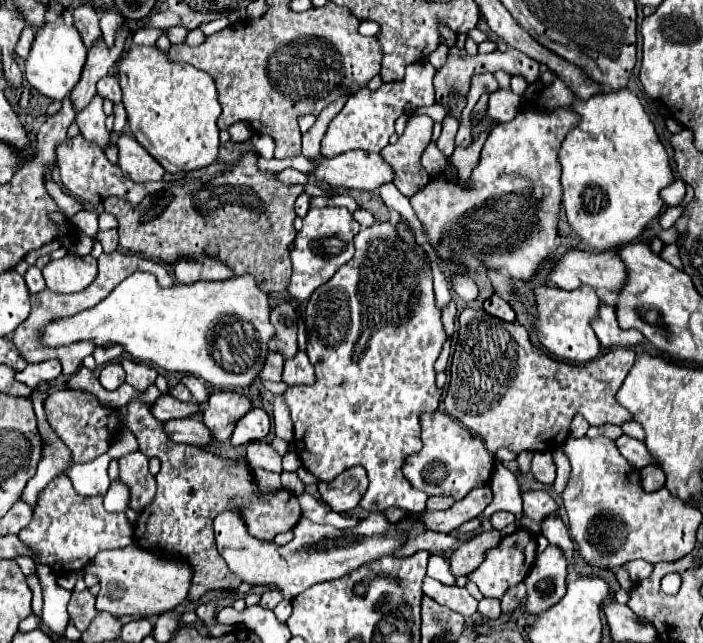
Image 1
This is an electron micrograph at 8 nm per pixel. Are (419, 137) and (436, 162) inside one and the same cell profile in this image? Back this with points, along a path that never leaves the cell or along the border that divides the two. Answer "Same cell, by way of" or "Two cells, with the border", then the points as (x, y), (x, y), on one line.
Two cells, with the border (429, 176), (428, 172), (425, 171), (421, 164), (421, 156), (426, 147), (431, 142)

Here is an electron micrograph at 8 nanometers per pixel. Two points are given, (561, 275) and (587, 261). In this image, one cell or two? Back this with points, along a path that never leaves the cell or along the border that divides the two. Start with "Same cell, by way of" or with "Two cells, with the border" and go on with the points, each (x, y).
Same cell, by way of (574, 272)

